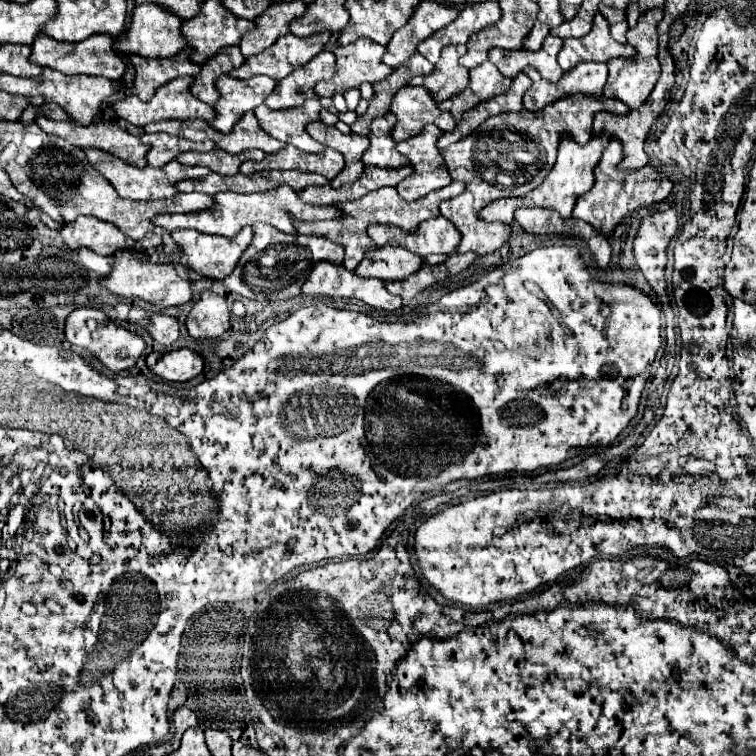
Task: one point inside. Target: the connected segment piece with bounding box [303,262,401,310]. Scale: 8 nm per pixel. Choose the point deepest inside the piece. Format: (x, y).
(327, 278)

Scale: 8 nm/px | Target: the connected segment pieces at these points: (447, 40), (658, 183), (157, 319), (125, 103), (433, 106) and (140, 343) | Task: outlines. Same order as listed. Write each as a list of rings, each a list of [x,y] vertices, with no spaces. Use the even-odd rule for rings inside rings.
[[[475,2],[459,12],[459,16],[445,28],[431,34],[425,42],[417,46],[417,52],[423,54],[431,64],[439,60],[439,52],[447,44],[465,44],[471,34],[491,26],[501,18],[497,2]]]
[[[611,138],[609,146],[605,148],[605,154],[601,156],[601,162],[597,164],[593,188],[581,198],[577,198],[577,204],[573,210],[573,218],[589,222],[593,228],[605,234],[613,232],[615,226],[631,212],[665,200],[673,188],[673,182],[649,164],[641,170],[621,170],[619,164],[621,164],[621,142],[617,142],[617,138]]]
[[[153,312],[147,330],[159,344],[171,346],[179,338],[179,320],[175,316],[165,316],[165,314]]]
[[[173,78],[165,86],[161,86],[161,90],[157,90],[157,94],[149,102],[143,102],[137,96],[125,96],[125,98],[113,102],[111,108],[119,118],[127,120],[133,126],[145,126],[149,122],[161,122],[161,120],[193,120],[193,118],[213,120],[215,110],[209,104],[205,104],[205,102],[197,100],[195,96],[191,96],[191,92],[189,92],[191,80],[193,78]]]
[[[403,86],[393,96],[391,112],[397,116],[397,124],[393,126],[391,138],[395,142],[403,142],[421,132],[425,124],[435,124],[437,128],[451,132],[455,128],[455,118],[449,112],[437,108],[437,102],[425,88]]]
[[[95,308],[73,310],[67,318],[65,336],[71,344],[83,346],[91,354],[95,354],[111,372],[123,372],[123,370],[133,368],[137,364],[137,358],[143,354],[143,350],[147,346],[145,340],[137,332],[133,332],[121,324],[115,324],[103,310],[95,310]]]

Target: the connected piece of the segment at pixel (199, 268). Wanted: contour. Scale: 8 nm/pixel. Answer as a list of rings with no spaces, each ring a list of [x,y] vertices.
[[[245,226],[233,238],[211,236],[197,230],[175,230],[171,236],[187,254],[189,268],[215,280],[223,280],[233,272],[237,260],[251,244],[253,230],[251,226]]]

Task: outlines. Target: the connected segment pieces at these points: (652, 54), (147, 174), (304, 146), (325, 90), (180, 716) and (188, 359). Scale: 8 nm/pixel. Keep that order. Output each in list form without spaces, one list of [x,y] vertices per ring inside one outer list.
[[[647,10],[645,14],[641,14],[639,22],[635,28],[631,28],[627,32],[627,42],[633,44],[635,48],[635,56],[633,58],[616,58],[607,62],[609,66],[609,78],[605,84],[605,98],[619,98],[621,102],[625,102],[629,108],[639,108],[647,96],[651,94],[655,82],[659,80],[661,74],[661,66],[657,60],[657,24],[663,20],[663,10]]]
[[[83,148],[85,156],[87,156],[87,162],[99,172],[103,174],[111,186],[117,190],[117,194],[121,198],[131,198],[131,200],[151,200],[151,198],[171,198],[177,194],[175,190],[175,182],[183,180],[183,178],[203,178],[207,176],[211,170],[205,170],[201,166],[183,166],[179,164],[177,160],[173,162],[167,162],[163,168],[153,168],[153,166],[145,166],[145,168],[135,168],[135,166],[129,166],[125,162],[121,162],[119,158],[111,158],[109,154],[97,150],[97,148]]]
[[[311,98],[305,102],[305,106],[301,106],[301,110],[269,110],[265,104],[261,104],[253,112],[259,120],[259,126],[263,126],[263,130],[275,140],[293,144],[303,152],[321,152],[323,146],[305,132],[305,122],[319,120],[319,108],[319,100]]]
[[[359,38],[349,46],[337,46],[333,50],[337,58],[337,74],[329,82],[317,84],[317,96],[333,96],[335,92],[345,92],[349,88],[357,88],[361,82],[379,82],[387,78],[393,68],[381,62],[385,54],[385,46],[377,42],[369,42],[369,38]]]
[[[181,706],[181,708],[177,708],[175,712],[173,712],[173,728],[175,728],[175,734],[173,734],[173,738],[181,738],[183,736],[183,732],[185,730],[189,730],[189,728],[195,728],[199,724],[199,720],[197,720],[197,716],[195,716],[195,712],[193,710],[189,710],[189,708],[185,708],[185,706]]]
[[[181,348],[181,350],[171,350],[165,354],[151,352],[147,356],[147,366],[151,372],[161,376],[163,380],[187,382],[203,372],[205,360],[201,354],[189,348]]]

